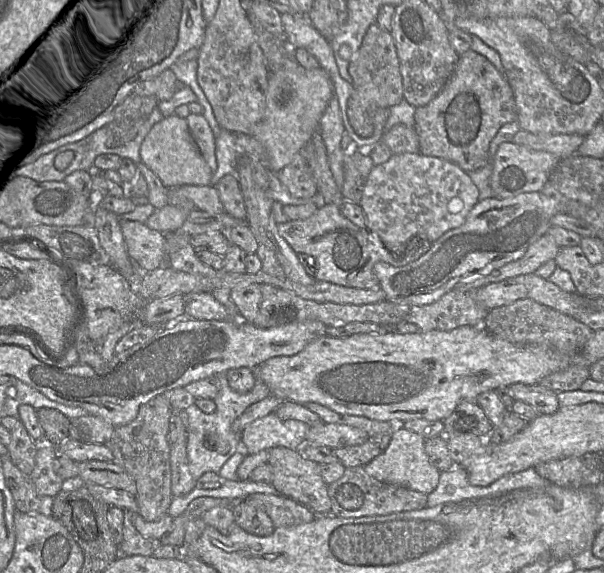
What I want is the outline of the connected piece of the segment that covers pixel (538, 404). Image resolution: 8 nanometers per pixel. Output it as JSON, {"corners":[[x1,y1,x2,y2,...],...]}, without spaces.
{"corners":[[516,383,510,385,508,390,514,400,532,406,539,415,554,414,560,408,557,393,540,384,525,385]]}

